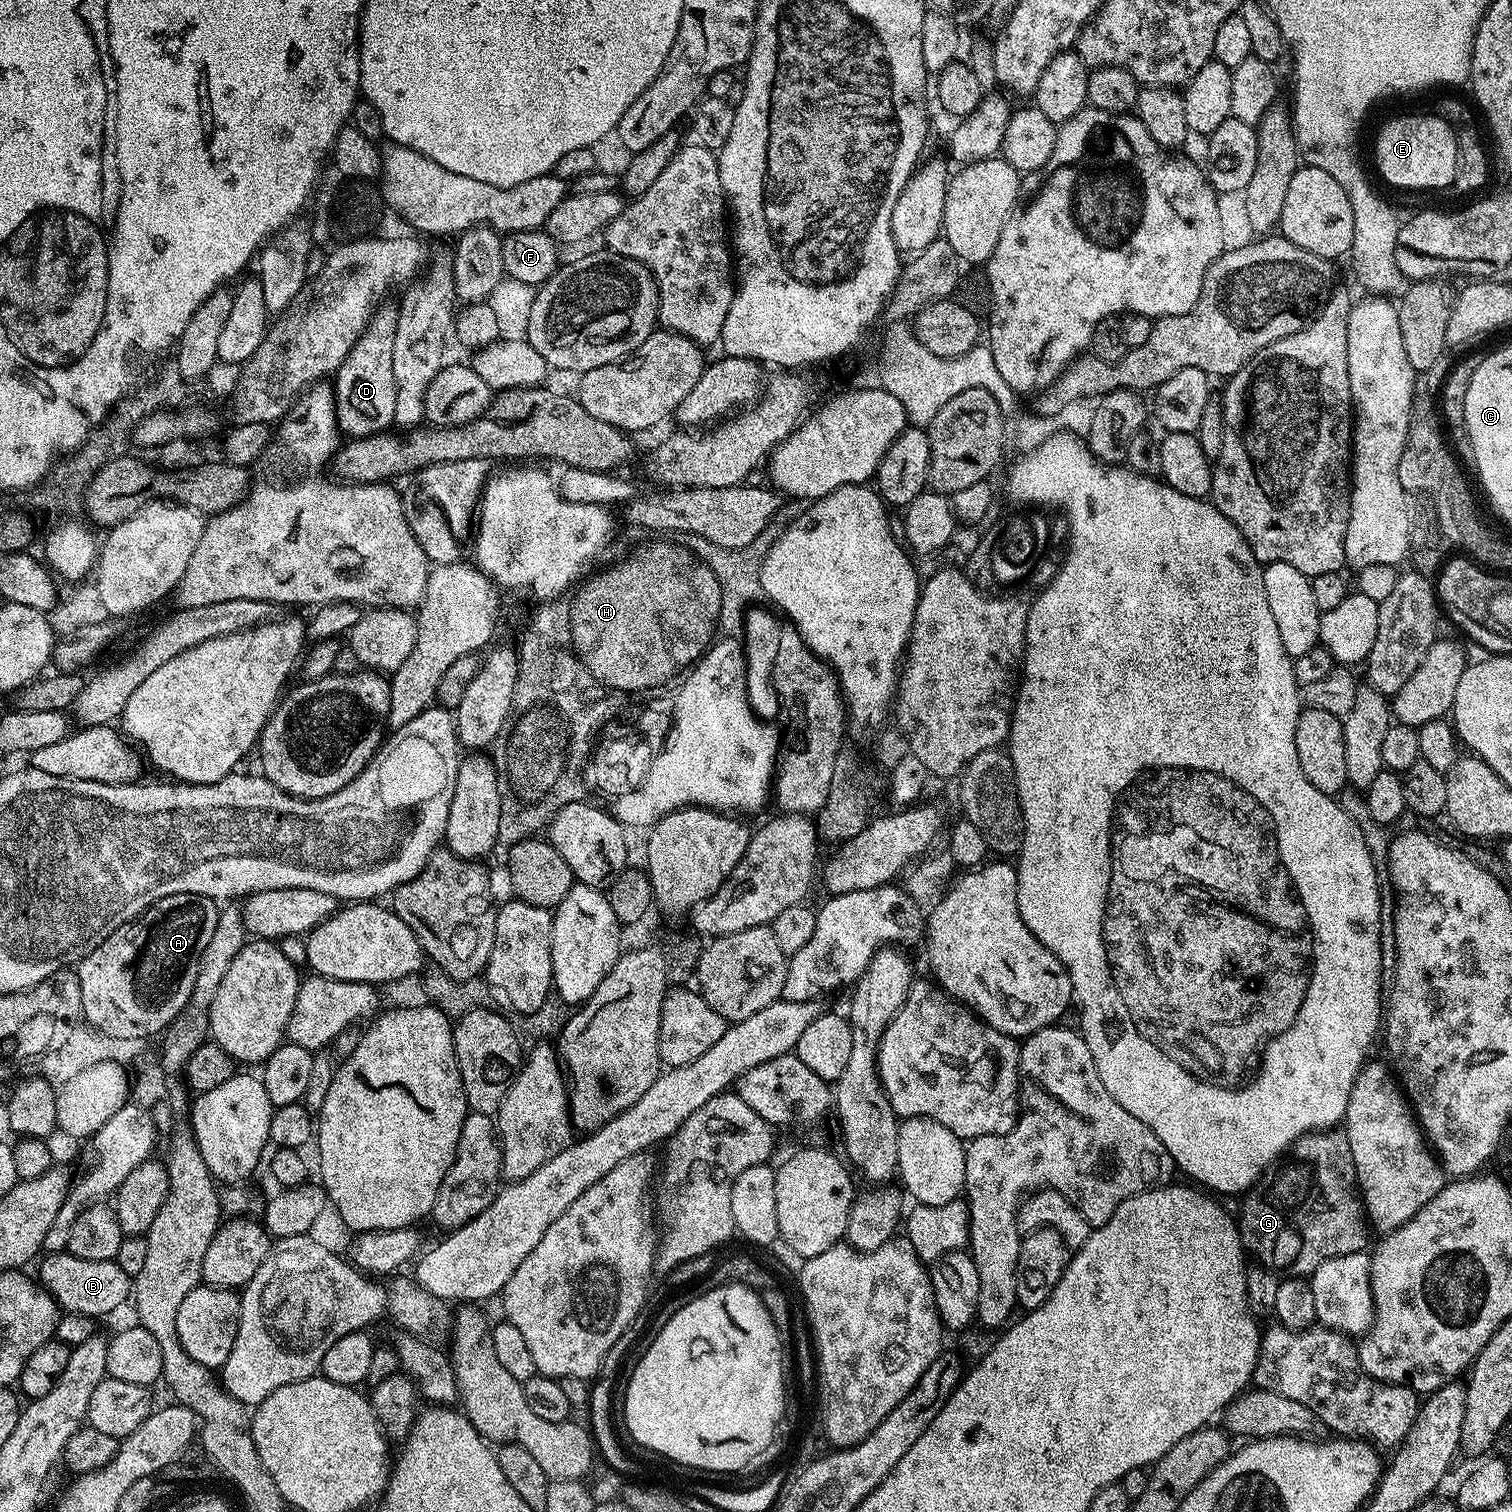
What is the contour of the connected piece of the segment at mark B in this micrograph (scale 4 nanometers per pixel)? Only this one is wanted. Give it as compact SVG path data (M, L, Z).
M65 1250L45 1255L39 1264L39 1283L55 1298L57 1305L65 1313L73 1312L93 1318L108 1316L115 1308L122 1307L127 1300L129 1303L134 1292L133 1277L128 1276L126 1270L122 1270L122 1266L118 1266L115 1260L87 1260L71 1256Z

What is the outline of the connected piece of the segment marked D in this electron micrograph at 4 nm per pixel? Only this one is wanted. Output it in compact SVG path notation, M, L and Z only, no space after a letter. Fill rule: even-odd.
M396 312L375 315L369 321L367 330L350 354L334 373L336 388L336 423L339 431L348 438L374 437L389 431L394 424L394 330Z

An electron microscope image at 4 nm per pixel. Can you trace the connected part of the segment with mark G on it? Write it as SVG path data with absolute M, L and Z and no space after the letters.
M1343 1131L1309 1133L1292 1145L1291 1156L1292 1160L1285 1159L1275 1169L1277 1172L1272 1184L1261 1183L1255 1191L1243 1197L1244 1209L1238 1215L1240 1242L1247 1251L1249 1248L1260 1259L1257 1261L1268 1271L1284 1278L1308 1278L1314 1270L1318 1270L1318 1266L1322 1266L1322 1262L1330 1258L1365 1251L1369 1247L1370 1221L1360 1185L1356 1183L1354 1154Z

